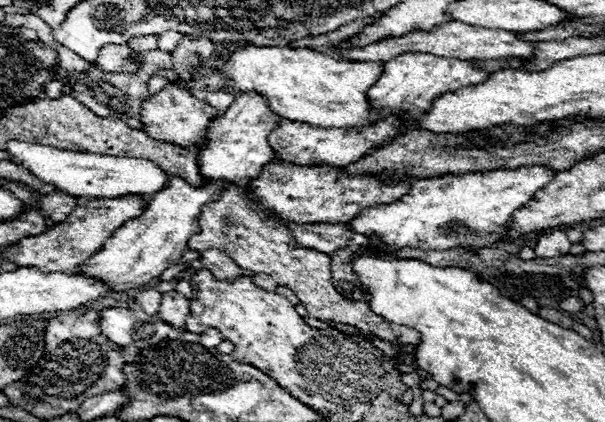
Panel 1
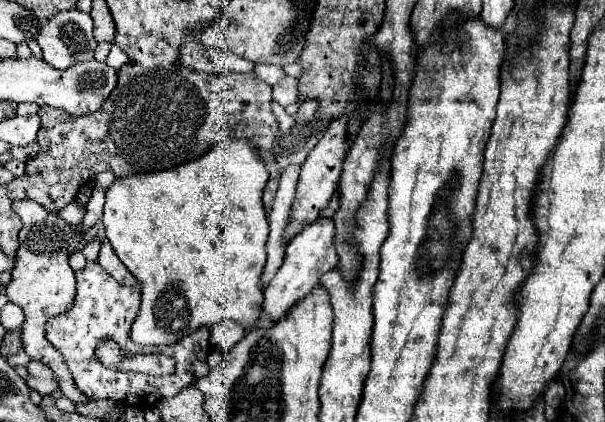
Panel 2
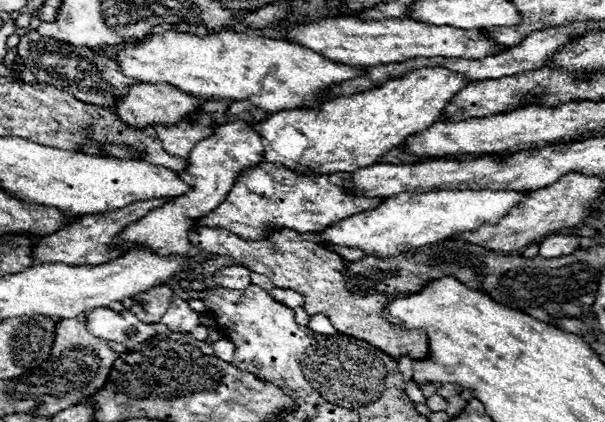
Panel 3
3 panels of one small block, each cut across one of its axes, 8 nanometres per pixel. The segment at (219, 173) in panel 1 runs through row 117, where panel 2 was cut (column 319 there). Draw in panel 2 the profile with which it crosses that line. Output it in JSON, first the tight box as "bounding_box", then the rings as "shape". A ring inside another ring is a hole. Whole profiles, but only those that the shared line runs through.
{"bounding_box":[262,218,338,322],"shape":[[[320,218],[318,222],[304,226],[304,230],[292,238],[292,242],[286,248],[284,264],[278,268],[276,276],[272,278],[268,288],[264,290],[262,312],[272,322],[278,322],[296,304],[296,300],[304,298],[312,290],[312,286],[320,280],[322,274],[326,274],[328,270],[334,270],[338,266],[338,254],[336,254],[336,248],[334,248],[334,236],[336,236],[334,222]]]}

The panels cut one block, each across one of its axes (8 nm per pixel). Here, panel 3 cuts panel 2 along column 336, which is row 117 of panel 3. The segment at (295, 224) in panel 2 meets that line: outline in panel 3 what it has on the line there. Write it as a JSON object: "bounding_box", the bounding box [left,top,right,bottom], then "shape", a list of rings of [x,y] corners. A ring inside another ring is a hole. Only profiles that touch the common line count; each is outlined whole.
{"bounding_box":[116,84,200,128],"shape":[[[132,84],[124,96],[120,96],[116,104],[116,116],[122,116],[126,124],[134,124],[136,128],[152,126],[152,124],[178,124],[188,114],[200,108],[200,102],[194,96],[180,92],[170,84]]]}

